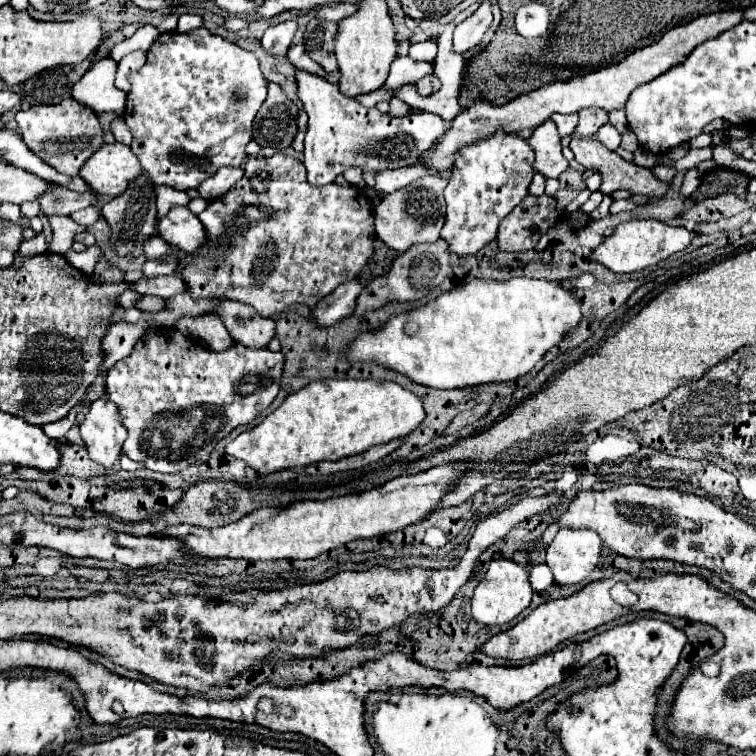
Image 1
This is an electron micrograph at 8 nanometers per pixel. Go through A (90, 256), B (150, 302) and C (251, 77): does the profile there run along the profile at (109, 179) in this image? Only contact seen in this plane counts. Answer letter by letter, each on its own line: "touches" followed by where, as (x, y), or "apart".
A: apart
B: apart
C: touches (137, 158)

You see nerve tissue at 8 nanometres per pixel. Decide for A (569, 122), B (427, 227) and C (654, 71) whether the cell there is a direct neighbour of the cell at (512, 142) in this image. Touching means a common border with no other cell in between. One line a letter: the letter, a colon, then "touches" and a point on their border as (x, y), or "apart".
A: apart
B: touches (444, 209)
C: touches (481, 139)

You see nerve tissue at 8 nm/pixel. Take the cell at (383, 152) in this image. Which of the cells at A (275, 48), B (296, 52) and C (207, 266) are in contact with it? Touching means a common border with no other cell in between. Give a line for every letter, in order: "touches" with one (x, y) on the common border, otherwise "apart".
A: apart
B: touches (312, 72)
C: touches (310, 183)

